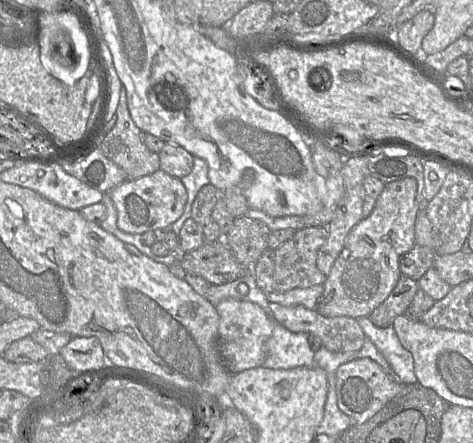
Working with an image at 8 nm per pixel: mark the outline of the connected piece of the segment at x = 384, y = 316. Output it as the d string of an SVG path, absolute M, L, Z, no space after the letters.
M401 275L387 299L369 315L372 323L379 328L392 326L397 316L404 315L418 290L417 281Z

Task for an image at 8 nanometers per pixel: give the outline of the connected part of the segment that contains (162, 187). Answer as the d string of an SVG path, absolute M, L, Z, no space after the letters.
M161 169L135 180L126 180L108 192L117 210L118 228L131 234L171 229L172 224L183 214L188 198L181 179Z

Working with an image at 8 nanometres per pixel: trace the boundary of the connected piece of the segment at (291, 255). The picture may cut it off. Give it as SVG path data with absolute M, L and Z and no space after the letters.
M312 226L296 230L293 237L274 251L275 291L285 292L295 288L308 288L324 284L327 276L317 266L317 253L328 238L327 226Z

